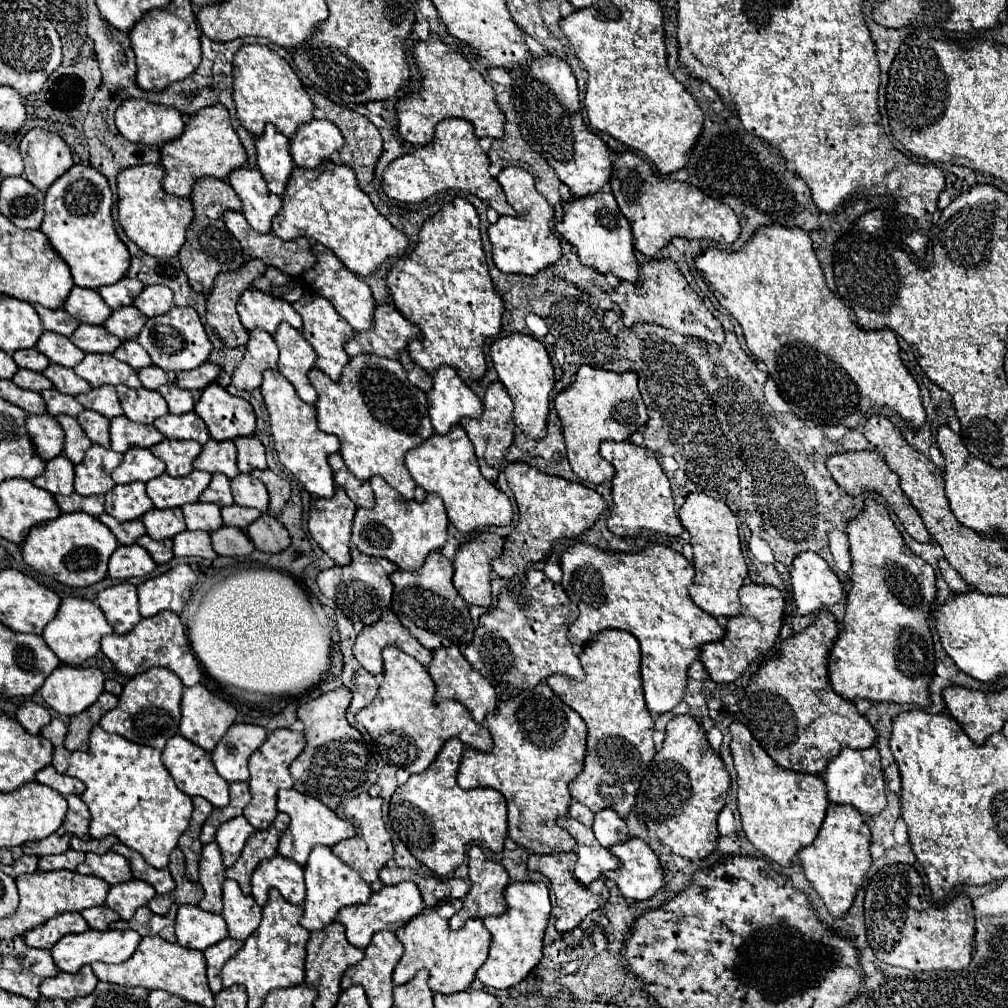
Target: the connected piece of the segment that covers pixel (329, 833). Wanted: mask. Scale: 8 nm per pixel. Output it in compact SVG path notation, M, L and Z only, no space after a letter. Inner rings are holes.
M282 789L282 791L278 791L278 811L286 813L290 817L290 825L288 825L288 829L284 831L284 835L282 835L280 843L278 843L278 855L294 859L302 867L306 865L308 855L310 855L314 845L332 847L338 841L350 839L356 833L356 829L348 821L340 819L322 801L318 801L318 799L310 797L310 795L302 795L296 789Z

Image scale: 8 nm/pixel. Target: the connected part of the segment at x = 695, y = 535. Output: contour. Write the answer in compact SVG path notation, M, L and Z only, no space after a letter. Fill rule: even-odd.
M692 493L686 497L686 503L682 505L678 517L690 533L690 545L694 549L696 577L690 585L692 601L712 617L736 617L740 613L738 591L748 577L748 565L740 547L736 515L724 501L718 501L704 493Z

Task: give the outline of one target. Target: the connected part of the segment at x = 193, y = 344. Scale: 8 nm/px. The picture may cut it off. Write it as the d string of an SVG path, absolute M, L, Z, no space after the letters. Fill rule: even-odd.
M172 307L166 315L148 319L138 335L138 343L150 355L152 365L168 369L168 371L196 369L208 361L208 355L212 351L212 343L200 323L196 309L192 307Z

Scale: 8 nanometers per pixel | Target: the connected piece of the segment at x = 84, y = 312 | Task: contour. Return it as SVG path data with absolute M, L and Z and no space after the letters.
M74 287L70 291L64 309L80 323L94 323L94 325L102 325L112 313L112 309L104 303L98 291L84 287Z

